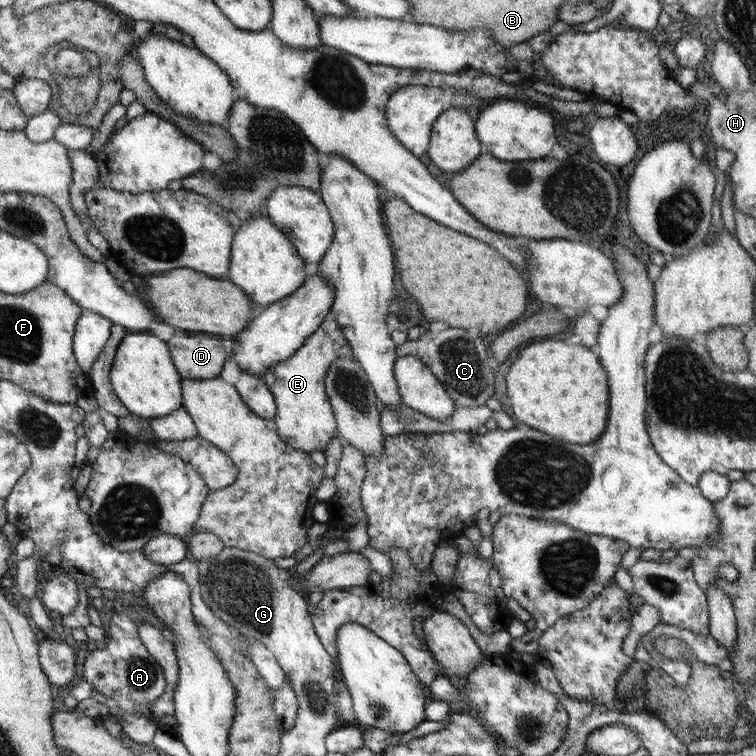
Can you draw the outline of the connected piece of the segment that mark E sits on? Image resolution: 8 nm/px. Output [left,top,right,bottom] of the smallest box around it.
[262,313,355,453]

